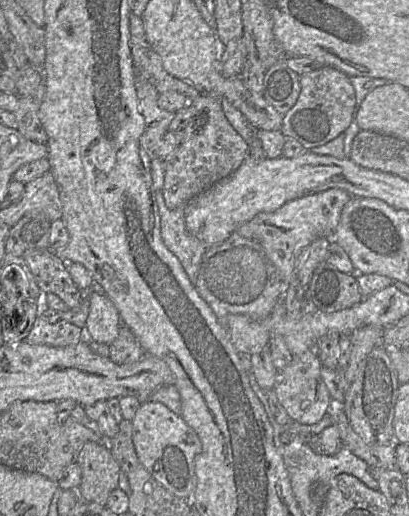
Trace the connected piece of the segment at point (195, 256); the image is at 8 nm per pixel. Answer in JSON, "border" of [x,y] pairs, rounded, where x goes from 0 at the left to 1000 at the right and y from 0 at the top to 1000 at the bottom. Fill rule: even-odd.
{"border":[[[394,368],[374,376],[391,421],[396,465],[413,486],[438,502],[465,547],[474,552],[506,479],[457,446],[447,401],[416,405],[406,399]]]}

